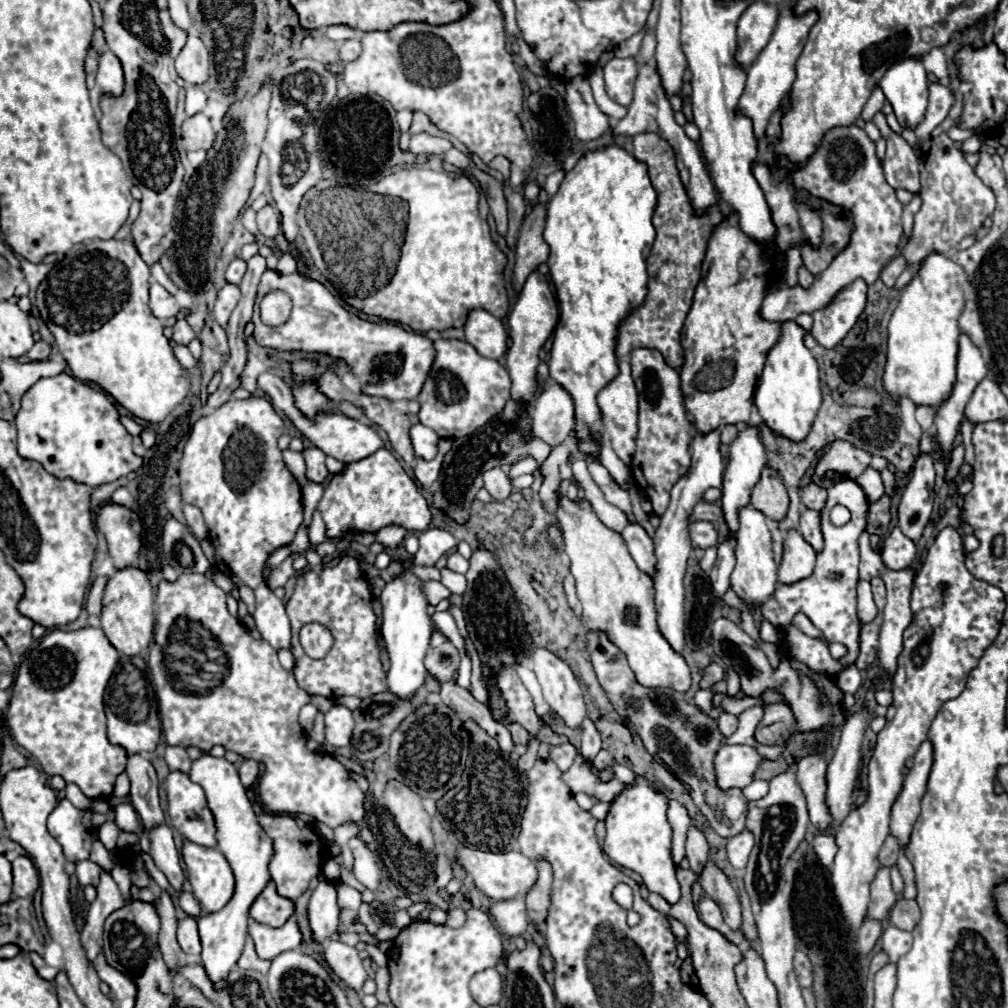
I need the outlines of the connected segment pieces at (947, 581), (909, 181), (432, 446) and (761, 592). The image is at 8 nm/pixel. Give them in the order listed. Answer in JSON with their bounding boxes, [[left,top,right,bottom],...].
[[832,526,1006,932],[874,114,920,194],[410,424,438,460],[730,506,778,608]]

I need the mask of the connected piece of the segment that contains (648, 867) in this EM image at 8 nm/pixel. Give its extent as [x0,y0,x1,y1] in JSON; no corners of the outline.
[604,778,680,904]

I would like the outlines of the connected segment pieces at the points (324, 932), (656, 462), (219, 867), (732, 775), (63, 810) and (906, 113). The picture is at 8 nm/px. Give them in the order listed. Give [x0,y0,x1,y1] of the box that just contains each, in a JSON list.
[[308,880,338,942],[630,348,692,516],[182,840,234,912],[716,744,764,788],[48,798,96,860],[880,58,928,130]]

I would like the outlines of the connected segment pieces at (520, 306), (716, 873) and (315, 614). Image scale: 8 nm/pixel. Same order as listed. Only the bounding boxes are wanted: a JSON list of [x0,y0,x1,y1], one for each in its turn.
[[508,270,558,402],[698,862,742,930],[286,556,388,698]]

